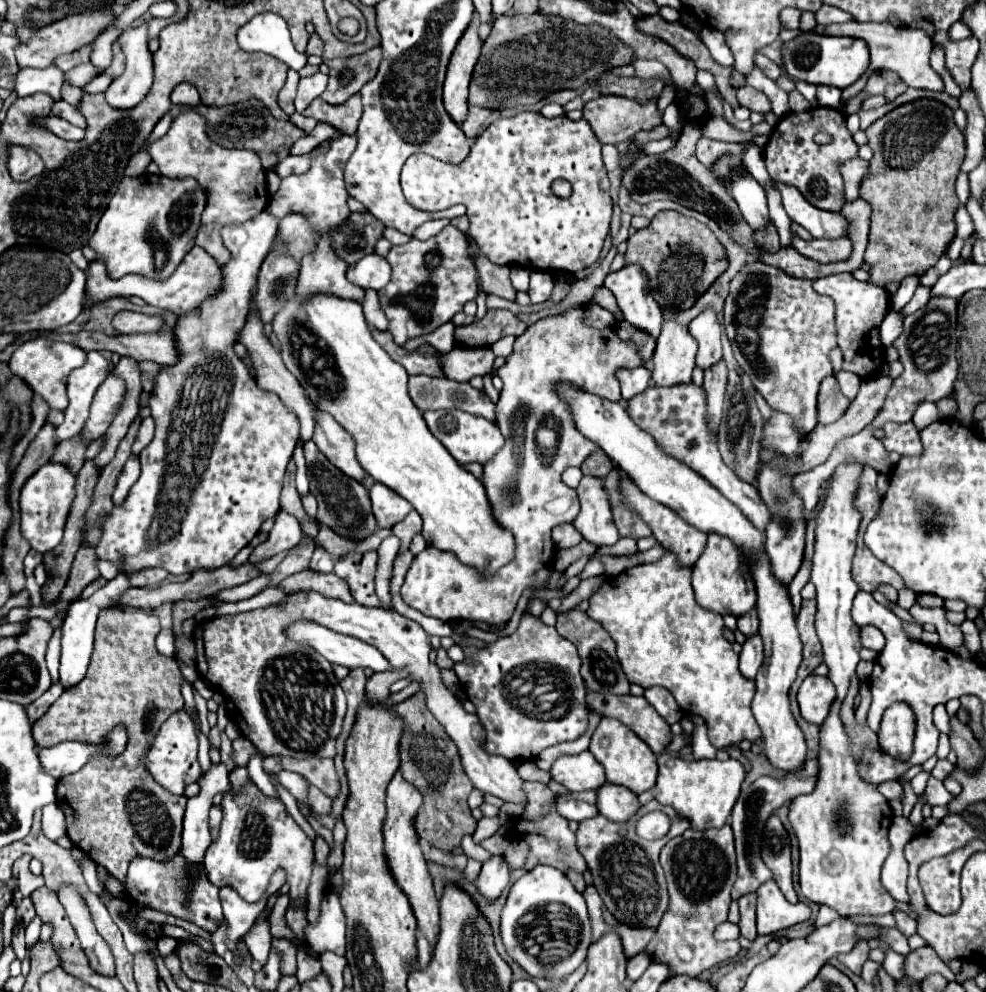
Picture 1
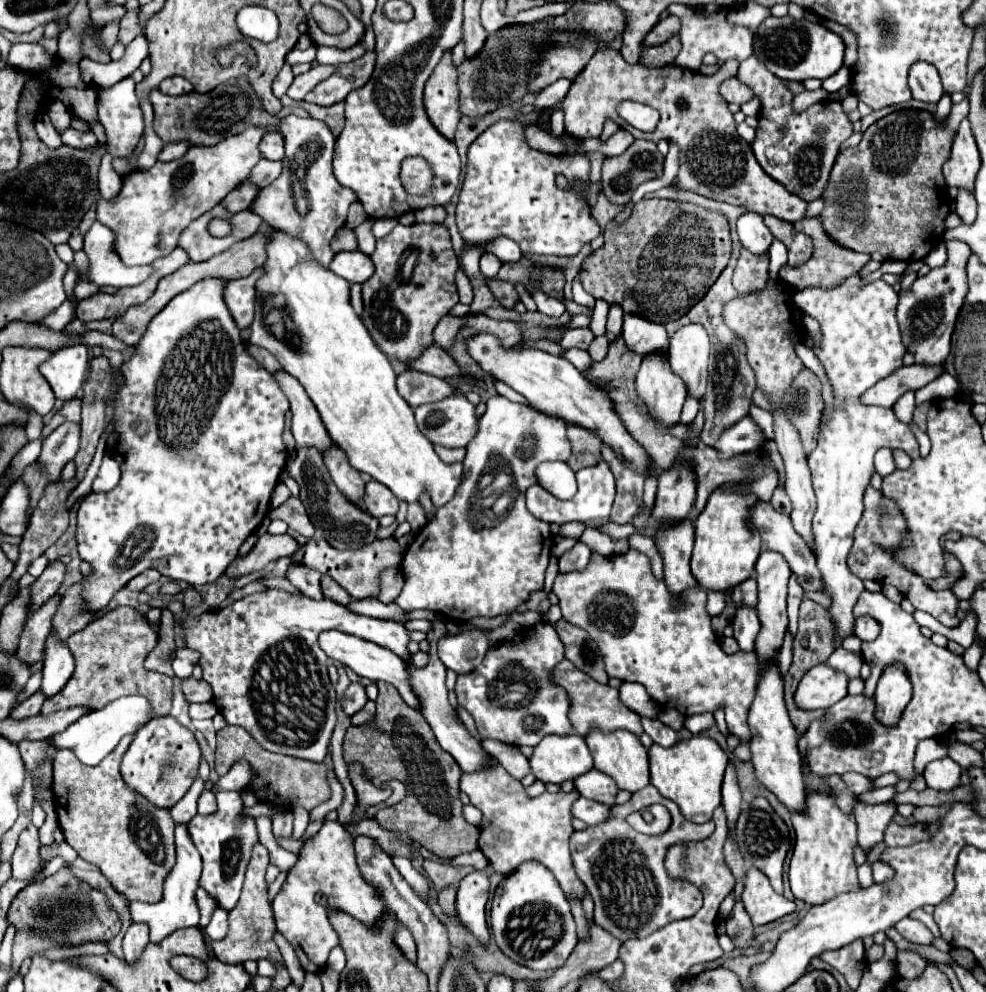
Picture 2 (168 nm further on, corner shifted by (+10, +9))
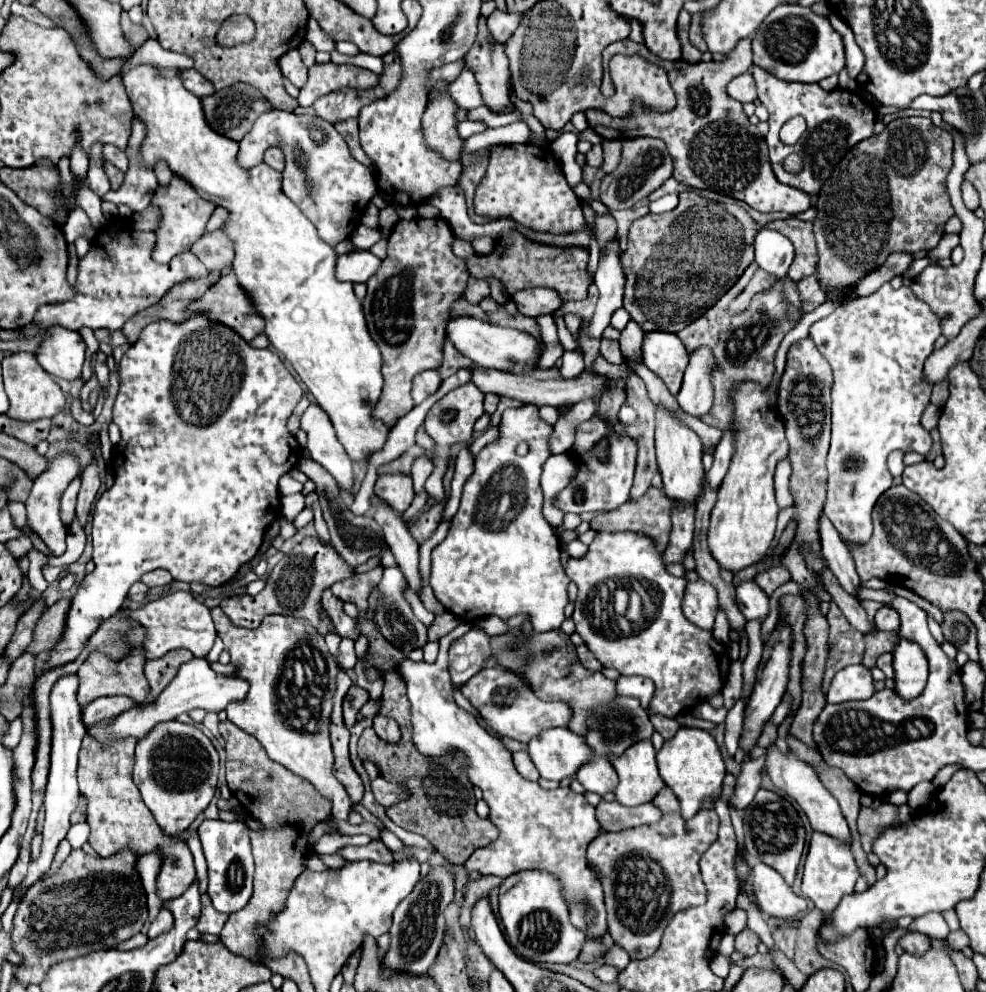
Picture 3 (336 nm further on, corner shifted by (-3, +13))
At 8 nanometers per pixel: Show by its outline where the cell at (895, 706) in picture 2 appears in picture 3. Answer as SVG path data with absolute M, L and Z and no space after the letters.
M901 641L893 651L895 691L901 699L915 699L927 683L927 661L921 647L911 641Z

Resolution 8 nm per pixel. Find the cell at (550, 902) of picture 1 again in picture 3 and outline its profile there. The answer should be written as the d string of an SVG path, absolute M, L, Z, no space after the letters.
M519 871L501 883L499 917L517 955L531 963L571 963L583 949L585 933L569 919L561 881L547 871Z

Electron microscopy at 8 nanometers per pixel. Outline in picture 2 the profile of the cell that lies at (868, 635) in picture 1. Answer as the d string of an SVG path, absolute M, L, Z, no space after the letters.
M858 617L856 619L854 635L860 637L862 641L874 641L874 637L878 637L878 633L880 633L880 625L872 617Z

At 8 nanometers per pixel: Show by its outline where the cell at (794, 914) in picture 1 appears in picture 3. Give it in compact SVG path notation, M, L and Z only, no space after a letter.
M757 863L753 867L751 883L757 903L765 915L789 919L807 909L807 901L795 895L793 889L783 881L783 877L765 863Z

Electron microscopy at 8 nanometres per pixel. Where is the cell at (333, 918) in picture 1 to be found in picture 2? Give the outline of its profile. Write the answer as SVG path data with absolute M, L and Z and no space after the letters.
M326 821L322 829L304 845L298 863L290 869L286 883L272 901L276 927L294 947L306 973L320 973L326 967L330 951L340 943L328 919L328 907L322 907L314 901L316 893L324 893L326 901L332 903L328 907L338 911L344 901L350 901L350 915L360 919L360 923L366 927L372 927L378 921L386 905L380 887L364 881L354 857L354 837L346 835L338 821Z

